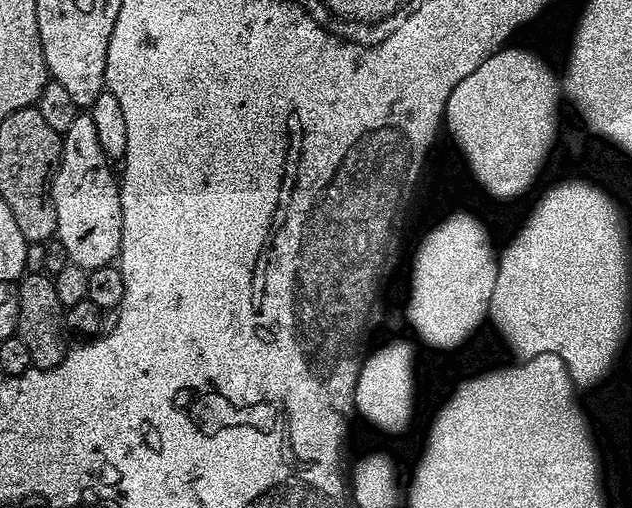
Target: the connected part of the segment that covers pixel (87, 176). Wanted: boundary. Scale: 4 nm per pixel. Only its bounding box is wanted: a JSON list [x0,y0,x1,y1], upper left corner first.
[50,113,122,272]

